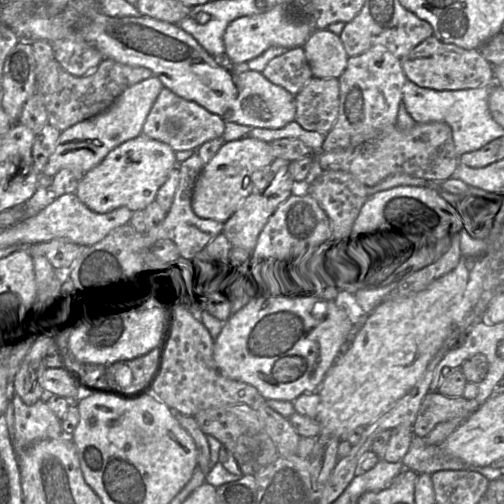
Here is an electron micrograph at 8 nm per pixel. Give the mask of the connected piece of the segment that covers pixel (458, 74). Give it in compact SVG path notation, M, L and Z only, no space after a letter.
M433 35L400 58L400 64L407 80L437 91L490 87L494 82L493 67L478 49L466 50L454 44L446 44Z

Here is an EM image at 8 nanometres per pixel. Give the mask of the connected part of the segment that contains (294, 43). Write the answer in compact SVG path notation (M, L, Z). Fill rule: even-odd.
M288 1L278 4L264 13L239 17L230 22L223 36L224 53L233 64L248 63L270 47L284 47L286 49L303 47L313 30L313 23L297 12L292 7L291 1Z

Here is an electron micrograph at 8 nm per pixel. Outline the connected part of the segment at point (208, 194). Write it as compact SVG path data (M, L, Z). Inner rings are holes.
M251 136L225 142L216 155L205 164L196 179L192 194L192 209L202 219L225 223L253 192L258 175L276 159L269 143Z

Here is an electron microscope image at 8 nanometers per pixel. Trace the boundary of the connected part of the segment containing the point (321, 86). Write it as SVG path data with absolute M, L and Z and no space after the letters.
M312 77L295 95L297 122L304 130L326 134L338 117L339 81Z

